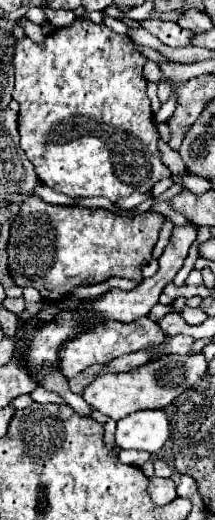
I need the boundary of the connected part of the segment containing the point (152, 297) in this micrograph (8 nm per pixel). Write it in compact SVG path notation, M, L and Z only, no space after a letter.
M192 224L188 226L182 226L182 228L174 228L172 232L172 238L170 238L170 244L164 248L164 254L158 258L160 262L160 270L152 276L152 278L146 278L140 282L140 286L136 286L134 290L120 290L120 288L112 288L108 290L106 294L102 294L100 298L92 300L92 302L82 302L78 308L74 310L62 310L60 314L54 316L52 322L42 322L38 324L38 318L30 318L30 320L22 320L22 336L16 336L16 352L22 354L22 362L28 370L28 374L36 380L38 386L42 386L44 390L50 390L50 392L56 392L60 398L64 398L64 402L68 406L72 406L74 410L78 410L80 414L86 414L90 416L90 404L86 404L86 400L82 398L82 394L74 394L70 392L70 386L68 386L68 378L62 374L60 370L60 350L62 346L72 340L74 336L86 332L88 328L92 328L96 322L102 322L102 320L118 320L118 322L132 322L140 316L146 316L150 312L150 308L154 304L158 304L158 296L162 292L162 288L172 282L172 278L176 276L176 272L182 268L184 264L184 258L188 254L188 248L190 244L196 240L196 228Z

